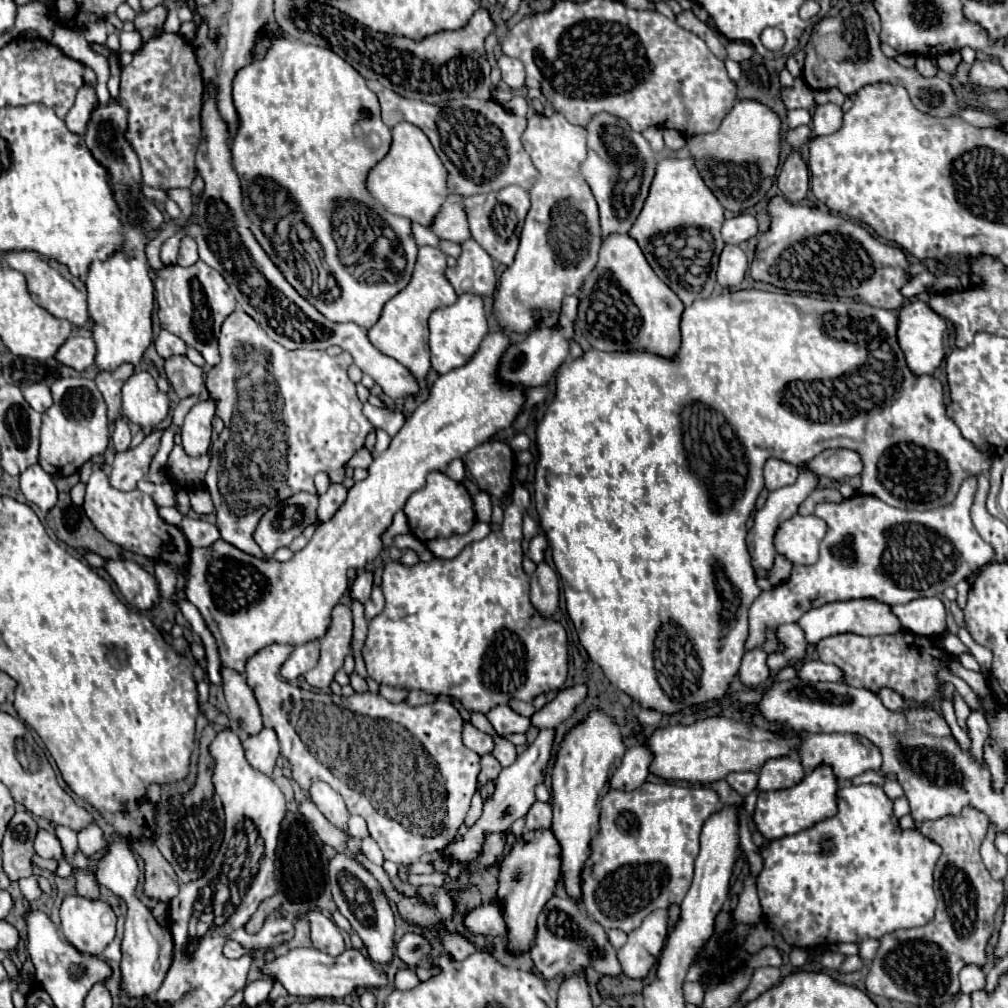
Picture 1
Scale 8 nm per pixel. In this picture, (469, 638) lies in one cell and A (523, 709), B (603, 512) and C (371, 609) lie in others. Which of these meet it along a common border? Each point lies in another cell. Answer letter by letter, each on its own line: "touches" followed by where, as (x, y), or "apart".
A: touches (525, 700)
B: touches (532, 498)
C: touches (383, 604)

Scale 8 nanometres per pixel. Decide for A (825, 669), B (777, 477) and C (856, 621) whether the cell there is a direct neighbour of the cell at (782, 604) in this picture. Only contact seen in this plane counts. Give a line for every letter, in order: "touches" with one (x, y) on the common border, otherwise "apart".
A: apart
B: apart
C: touches (845, 600)

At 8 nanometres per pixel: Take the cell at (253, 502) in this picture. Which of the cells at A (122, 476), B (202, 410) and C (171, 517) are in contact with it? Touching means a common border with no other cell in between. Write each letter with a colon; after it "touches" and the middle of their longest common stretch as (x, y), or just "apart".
A: apart
B: touches (215, 404)
C: apart

